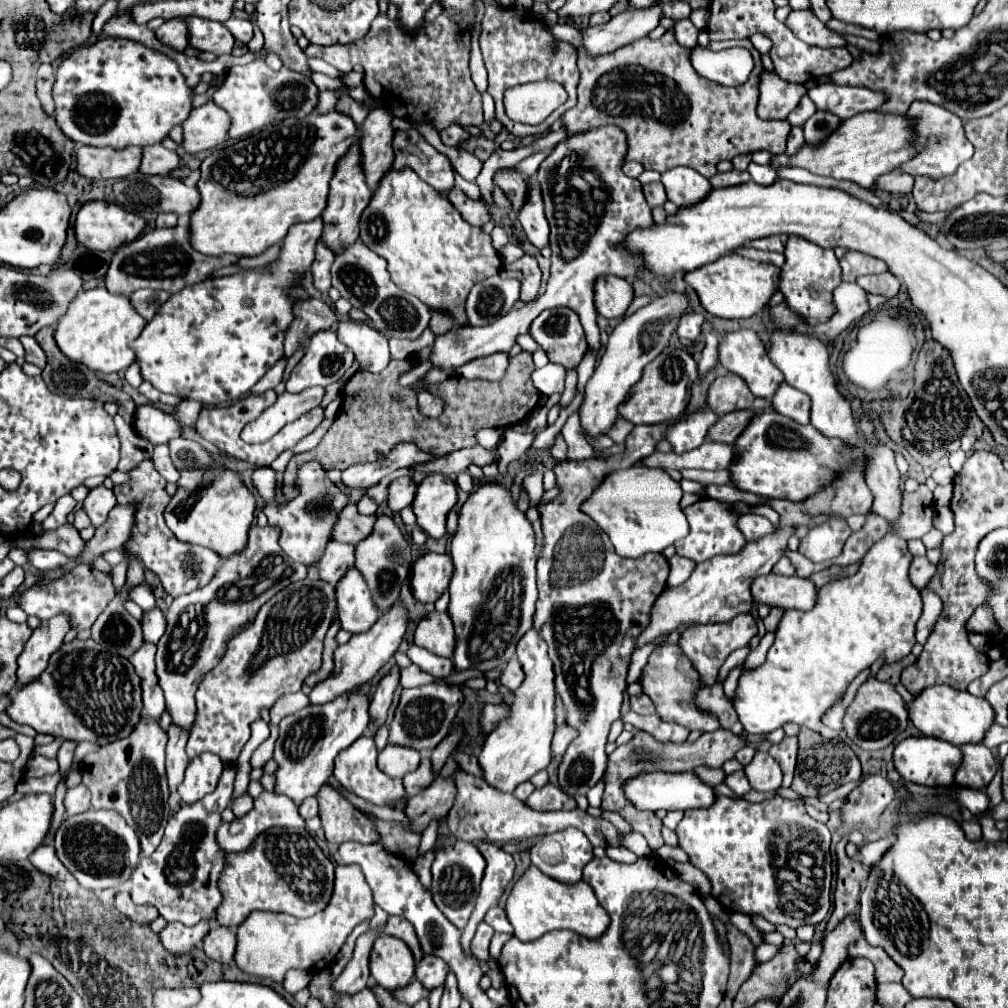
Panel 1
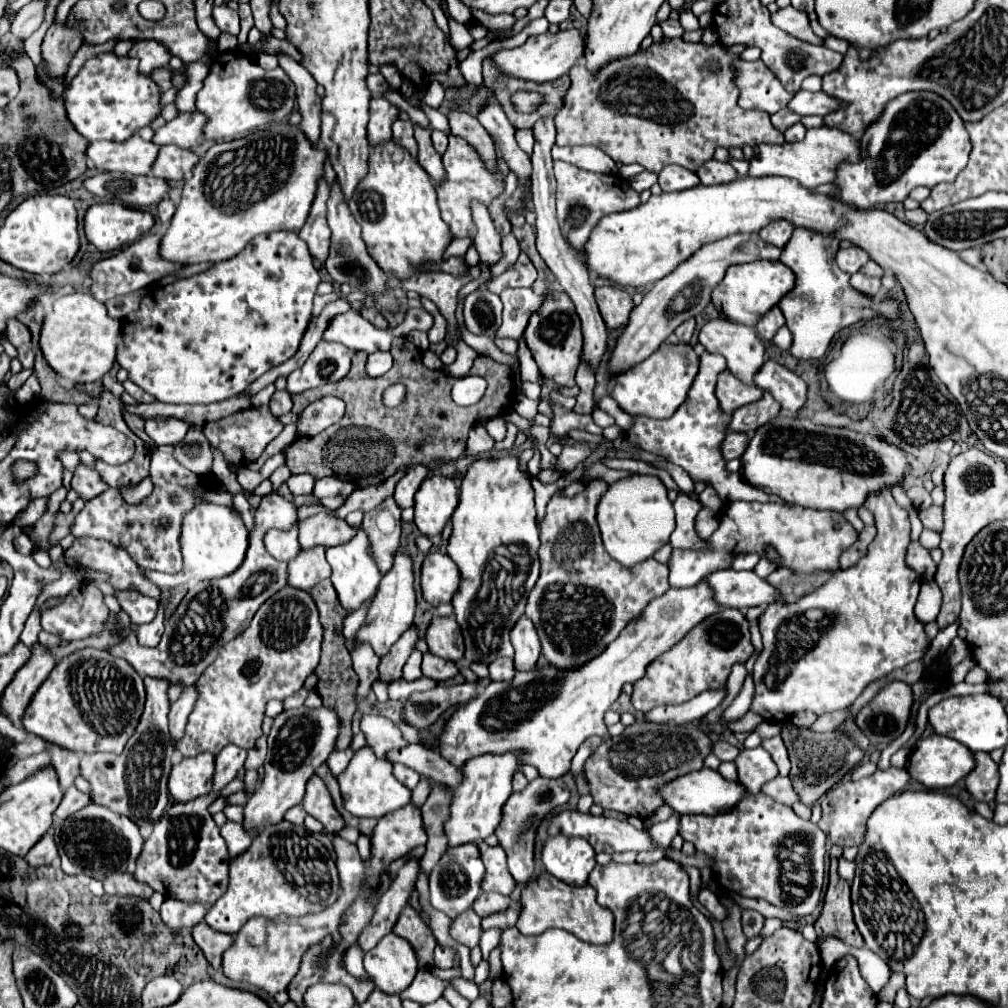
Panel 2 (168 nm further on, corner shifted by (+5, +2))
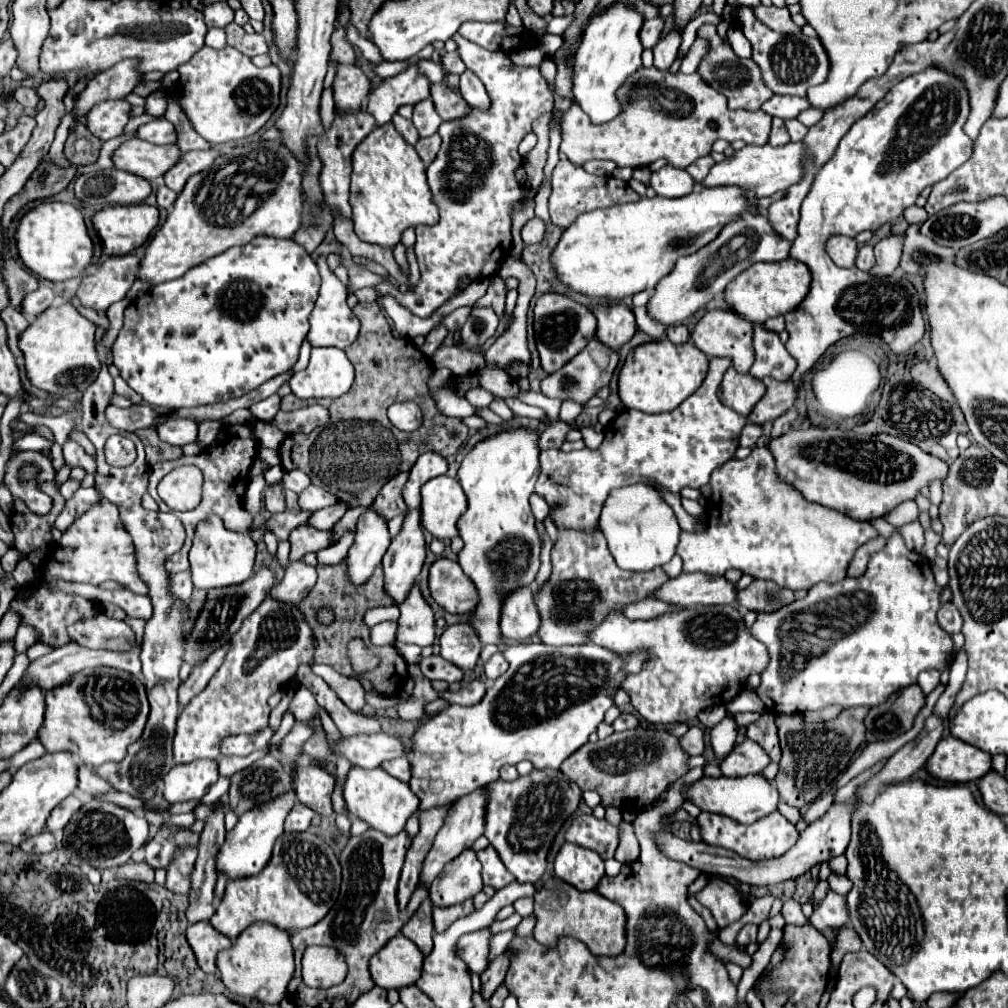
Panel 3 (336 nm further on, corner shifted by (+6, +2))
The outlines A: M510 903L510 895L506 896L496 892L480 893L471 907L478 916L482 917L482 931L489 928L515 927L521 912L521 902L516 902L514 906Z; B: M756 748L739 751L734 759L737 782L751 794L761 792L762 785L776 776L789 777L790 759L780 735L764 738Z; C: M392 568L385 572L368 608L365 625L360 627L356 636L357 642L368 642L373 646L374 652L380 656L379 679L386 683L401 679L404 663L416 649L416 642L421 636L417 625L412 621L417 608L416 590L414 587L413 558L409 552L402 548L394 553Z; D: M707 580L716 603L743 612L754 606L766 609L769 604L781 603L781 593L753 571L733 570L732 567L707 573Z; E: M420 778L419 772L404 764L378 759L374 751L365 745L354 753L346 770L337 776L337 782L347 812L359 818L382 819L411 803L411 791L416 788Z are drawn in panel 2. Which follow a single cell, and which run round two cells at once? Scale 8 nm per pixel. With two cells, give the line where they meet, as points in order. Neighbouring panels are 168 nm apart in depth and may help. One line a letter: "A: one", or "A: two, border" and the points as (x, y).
A: two, border (510, 906), (504, 911), (494, 911), (482, 918)
B: two, border (761, 744), (777, 767), (779, 775)
C: two, border (413, 623), (395, 641), (381, 657)
D: one
E: two, border (392, 764), (393, 775), (411, 790)

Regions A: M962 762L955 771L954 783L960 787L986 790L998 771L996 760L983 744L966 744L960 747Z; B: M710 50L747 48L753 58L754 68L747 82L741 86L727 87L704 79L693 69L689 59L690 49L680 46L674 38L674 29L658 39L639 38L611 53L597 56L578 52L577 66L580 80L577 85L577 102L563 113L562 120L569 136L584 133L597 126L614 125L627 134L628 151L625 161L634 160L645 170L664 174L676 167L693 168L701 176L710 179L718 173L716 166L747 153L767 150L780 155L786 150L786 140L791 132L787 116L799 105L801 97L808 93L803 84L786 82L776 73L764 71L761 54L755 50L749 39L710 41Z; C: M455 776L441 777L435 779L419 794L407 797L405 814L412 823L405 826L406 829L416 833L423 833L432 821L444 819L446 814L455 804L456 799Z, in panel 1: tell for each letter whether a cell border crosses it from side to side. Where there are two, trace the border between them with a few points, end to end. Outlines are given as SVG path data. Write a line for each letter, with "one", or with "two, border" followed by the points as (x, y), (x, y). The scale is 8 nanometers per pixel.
A: one
B: two, border (763, 70), (759, 74), (756, 113), (762, 118), (785, 119)
C: one

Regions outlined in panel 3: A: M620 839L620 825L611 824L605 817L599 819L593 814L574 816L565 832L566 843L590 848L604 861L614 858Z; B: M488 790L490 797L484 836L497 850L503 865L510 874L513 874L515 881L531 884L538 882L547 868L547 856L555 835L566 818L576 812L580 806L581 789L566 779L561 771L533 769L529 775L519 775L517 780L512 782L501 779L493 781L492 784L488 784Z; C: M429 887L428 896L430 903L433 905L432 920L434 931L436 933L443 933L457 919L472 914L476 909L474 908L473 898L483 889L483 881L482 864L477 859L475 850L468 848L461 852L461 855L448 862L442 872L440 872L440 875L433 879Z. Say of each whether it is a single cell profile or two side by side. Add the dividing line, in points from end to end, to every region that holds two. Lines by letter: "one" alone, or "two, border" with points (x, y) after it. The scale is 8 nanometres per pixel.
A: one
B: one
C: two, border (472, 899), (466, 899), (454, 906), (433, 907)

